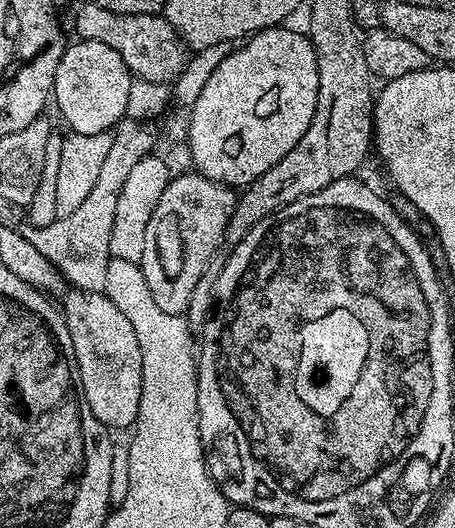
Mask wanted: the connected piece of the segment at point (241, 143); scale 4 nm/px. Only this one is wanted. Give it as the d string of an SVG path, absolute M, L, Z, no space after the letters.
M277 25L256 32L255 35L245 38L224 58L222 65L218 65L218 69L214 69L214 73L210 73L210 81L206 81L202 93L198 93L198 101L194 101L194 105L190 108L186 146L188 146L189 153L192 154L192 163L196 166L193 168L207 179L226 183L233 189L247 187L258 177L262 177L262 173L266 173L266 169L270 169L270 165L278 165L278 161L282 161L282 157L286 157L286 153L290 153L290 149L294 149L294 145L298 145L298 141L302 141L302 133L306 133L306 129L310 129L310 121L314 117L317 101L318 61L312 48L312 40L308 38L307 34L303 30L291 31L288 25Z

